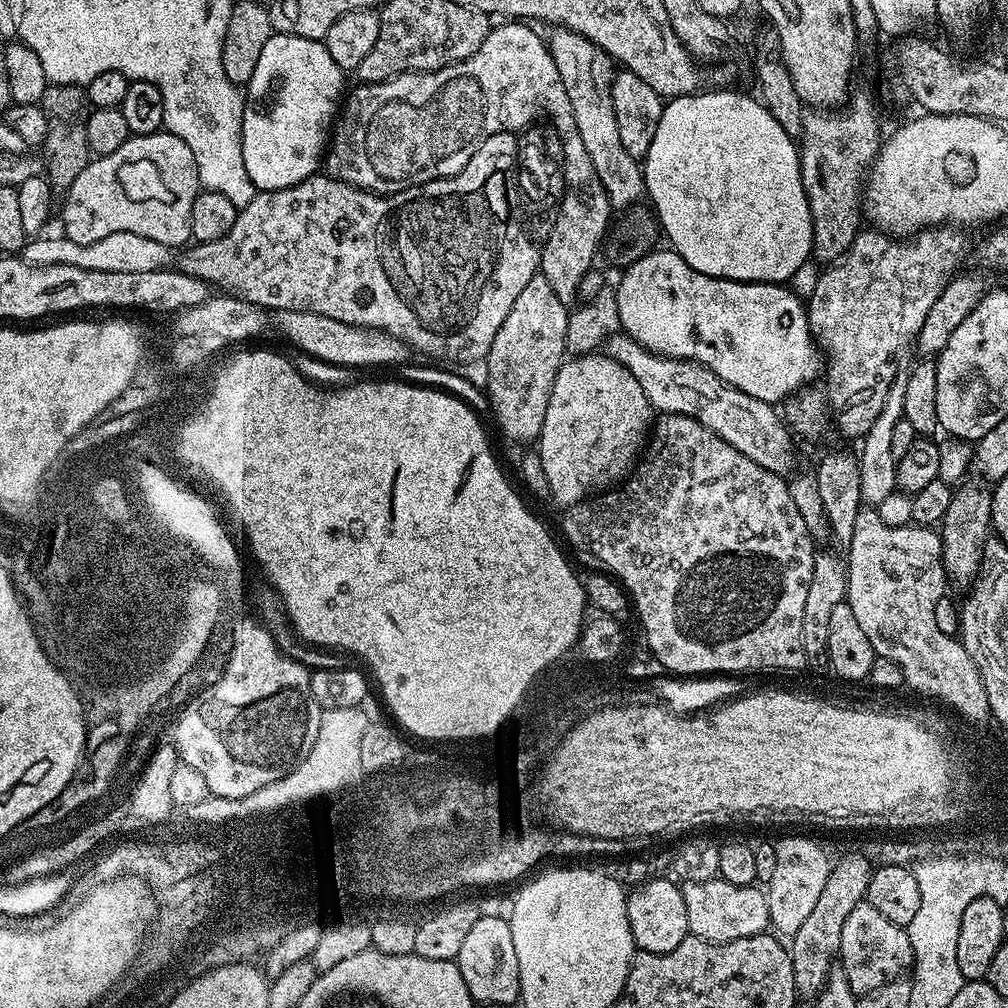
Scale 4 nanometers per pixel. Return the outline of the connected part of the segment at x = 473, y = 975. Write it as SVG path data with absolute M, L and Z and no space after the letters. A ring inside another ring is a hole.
M482 914L470 926L470 934L462 941L462 950L458 950L454 961L458 969L459 979L466 982L468 993L473 1001L484 1004L516 1004L520 999L520 979L518 978L518 954L514 954L514 938L510 934L510 926L502 915L488 916Z

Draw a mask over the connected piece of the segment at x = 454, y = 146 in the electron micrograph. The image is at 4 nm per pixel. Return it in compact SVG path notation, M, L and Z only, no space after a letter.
M500 22L500 24L489 31L486 42L482 42L482 46L478 46L478 50L470 58L459 60L453 64L448 64L444 68L439 68L433 72L403 72L401 76L390 78L386 82L378 82L377 84L360 84L356 89L347 93L346 99L342 104L342 111L339 113L338 119L342 122L342 130L374 130L372 134L378 136L378 158L384 158L384 176L392 178L392 180L400 180L400 182L412 182L412 188L419 184L425 184L431 180L440 180L443 176L449 175L450 170L464 168L466 162L470 162L470 158L474 154L474 150L478 150L478 146L490 134L498 134L499 132L510 132L519 134L528 127L529 124L539 121L543 118L547 123L555 128L556 133L560 135L560 142L564 146L564 201L560 204L560 217L554 226L554 230L543 241L542 251L540 252L539 271L543 273L546 281L550 284L554 294L561 299L567 306L577 303L577 292L579 290L579 282L582 276L586 274L588 269L593 267L592 259L596 256L596 251L600 248L600 239L609 231L608 219L614 215L612 203L608 200L608 191L602 186L602 182L598 178L598 174L594 170L594 162L590 162L590 154L586 154L586 146L582 146L582 134L578 134L578 126L574 122L574 110L570 110L570 97L566 94L566 86L562 86L562 78L558 74L558 66L554 66L554 58L550 51L549 45L535 32L533 25L528 22Z

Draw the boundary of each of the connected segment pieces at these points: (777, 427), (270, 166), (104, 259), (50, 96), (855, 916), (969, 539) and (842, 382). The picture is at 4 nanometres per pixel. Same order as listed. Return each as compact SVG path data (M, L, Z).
M623 334L607 338L606 354L626 366L630 374L634 374L638 386L642 386L642 394L646 394L657 413L683 414L702 422L702 426L718 434L718 438L730 442L734 450L746 454L750 462L758 462L758 466L775 476L787 477L797 467L796 452L792 449L794 436L782 423L781 413L773 405L758 398L750 398L750 394L742 394L742 390L722 382L722 378L715 376L708 368L703 368L696 360L659 356L656 352L648 352L637 340Z
M274 34L268 39L266 47L258 57L258 66L254 66L254 78L250 78L250 82L246 85L246 103L244 117L242 118L242 162L246 162L246 174L250 174L250 182L254 182L254 186L259 191L273 192L274 190L282 190L302 182L307 176L317 175L319 168L316 167L319 164L321 167L322 161L325 159L326 149L330 144L330 133L333 131L334 121L337 119L338 109L341 107L342 97L346 92L344 76L346 76L345 69L340 68L338 62L334 62L334 58L330 58L327 46L319 40L279 34Z
M129 232L106 234L106 238L98 238L98 242L90 242L89 244L79 244L63 234L46 235L29 239L25 244L22 259L26 263L33 266L65 264L66 266L76 266L82 270L130 274L131 272L153 272L159 268L166 268L174 260L173 249L167 248L162 242L154 242L150 238L142 238L138 234L130 234Z
M49 83L44 91L44 97L40 99L40 107L46 114L48 129L42 145L42 152L52 159L52 169L47 169L46 177L51 184L53 193L67 193L68 187L82 174L82 170L88 165L90 153L86 142L86 122L90 122L90 114L93 107L88 100L88 93L79 84L54 84Z
M866 902L854 906L846 922L842 922L838 964L857 997L870 995L887 983L901 979L914 964L907 927L890 922L890 918L885 918Z
M983 478L965 479L953 491L950 507L946 509L938 531L942 542L942 558L944 573L948 576L948 584L957 584L961 590L971 588L982 562L982 550L990 539L992 527L992 494L989 481Z
M933 226L924 229L923 232L917 232L914 238L897 238L888 235L886 232L879 230L862 230L854 238L854 242L844 251L844 255L839 260L829 263L823 269L818 278L818 286L814 286L814 294L807 297L806 307L808 309L808 325L812 331L812 338L816 341L821 353L826 354L826 376L828 372L828 380L826 387L828 392L828 403L831 411L835 413L834 424L840 427L840 432L844 436L857 436L863 438L870 430L870 426L874 425L874 420L878 418L878 414L882 411L882 406L886 400L887 390L890 389L891 383L894 382L895 374L898 369L896 359L904 352L904 347L911 345L916 339L916 335L922 330L922 322L926 322L926 314L930 314L930 306L934 306L934 302L938 302L938 294L942 294L942 290L948 285L948 281L952 279L956 268L960 264L960 259L964 256L968 244L964 241L963 231L957 230L952 226Z

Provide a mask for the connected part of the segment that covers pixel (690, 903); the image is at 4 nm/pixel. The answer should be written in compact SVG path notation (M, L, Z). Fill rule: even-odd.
M709 878L683 885L686 902L686 918L691 935L715 944L734 942L738 938L750 938L769 927L768 898L756 886L731 885L721 878Z

